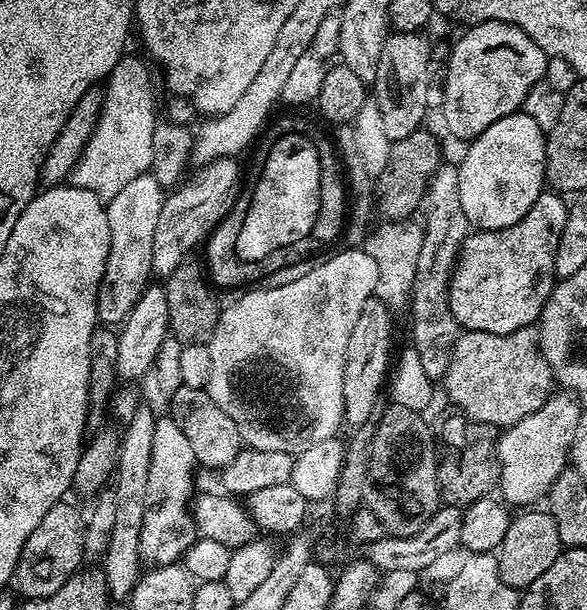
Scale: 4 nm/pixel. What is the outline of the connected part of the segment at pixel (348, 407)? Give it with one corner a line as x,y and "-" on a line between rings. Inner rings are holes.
377,296
368,297
359,313
359,320
351,331
351,336
345,345
343,399
345,421
353,426
359,426
369,421
379,395
384,388
389,373
389,323
391,321
390,306

